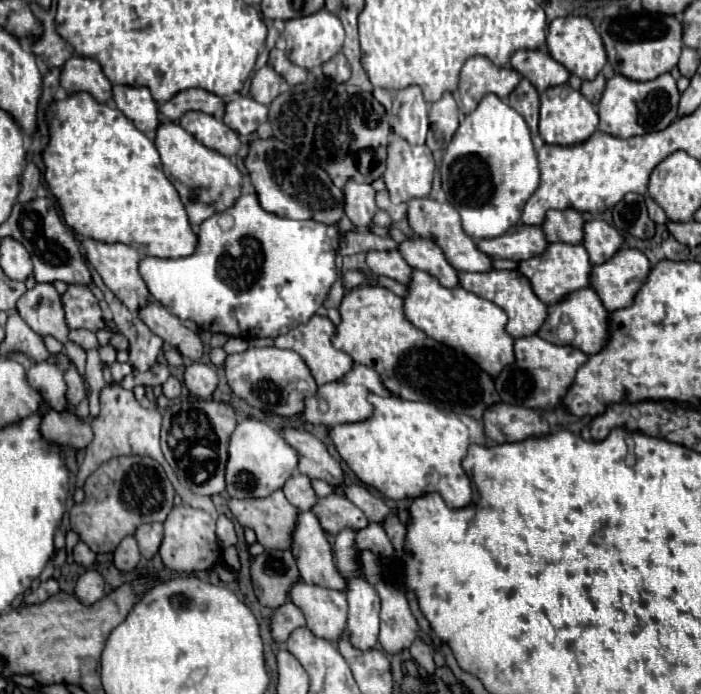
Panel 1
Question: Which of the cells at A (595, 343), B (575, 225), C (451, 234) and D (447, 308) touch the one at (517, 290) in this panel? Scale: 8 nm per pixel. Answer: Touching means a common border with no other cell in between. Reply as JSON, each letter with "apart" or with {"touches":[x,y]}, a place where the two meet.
{"A":{"touches":[544,319]},"B":"apart","C":{"touches":[475,271]},"D":{"touches":[494,303]}}

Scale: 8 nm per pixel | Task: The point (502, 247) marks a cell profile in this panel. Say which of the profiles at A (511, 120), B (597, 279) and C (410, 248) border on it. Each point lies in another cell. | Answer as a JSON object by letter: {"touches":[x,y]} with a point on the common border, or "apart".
{"A":{"touches":[500,234]},"B":"apart","C":"apart"}

